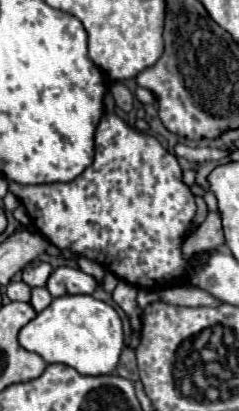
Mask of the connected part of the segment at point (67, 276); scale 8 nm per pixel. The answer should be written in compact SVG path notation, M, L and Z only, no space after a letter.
M59 267L53 271L49 277L47 289L53 297L63 297L63 295L93 295L97 289L97 279L83 273L77 267Z

